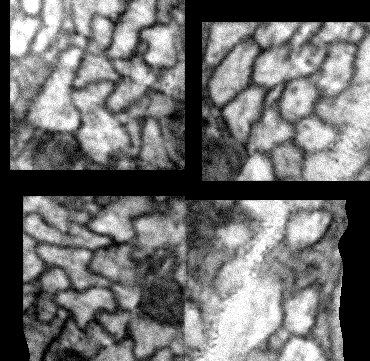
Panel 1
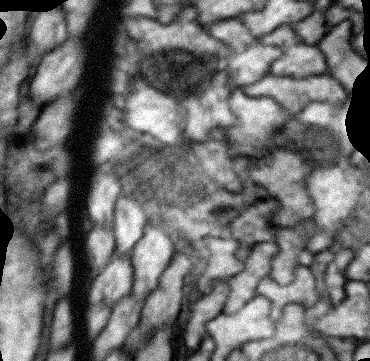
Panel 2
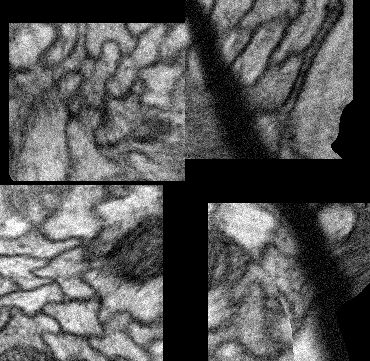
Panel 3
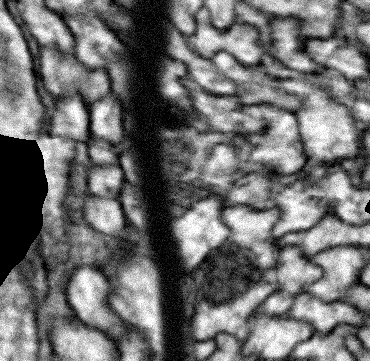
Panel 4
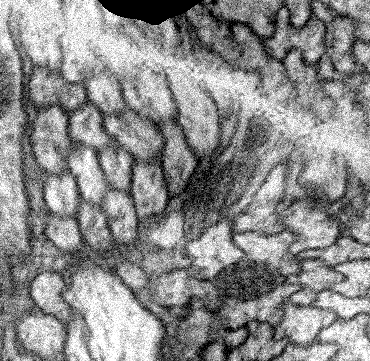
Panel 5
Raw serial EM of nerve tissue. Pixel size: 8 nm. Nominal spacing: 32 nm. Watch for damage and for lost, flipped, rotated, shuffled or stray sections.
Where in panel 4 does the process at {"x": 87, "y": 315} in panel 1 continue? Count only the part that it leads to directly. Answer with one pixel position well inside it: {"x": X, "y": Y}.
{"x": 326, "y": 315}

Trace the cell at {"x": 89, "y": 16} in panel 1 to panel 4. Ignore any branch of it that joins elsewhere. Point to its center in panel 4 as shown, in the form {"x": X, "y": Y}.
{"x": 238, "y": 42}

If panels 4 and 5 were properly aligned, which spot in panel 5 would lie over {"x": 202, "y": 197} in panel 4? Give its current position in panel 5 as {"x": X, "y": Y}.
{"x": 213, "y": 222}

